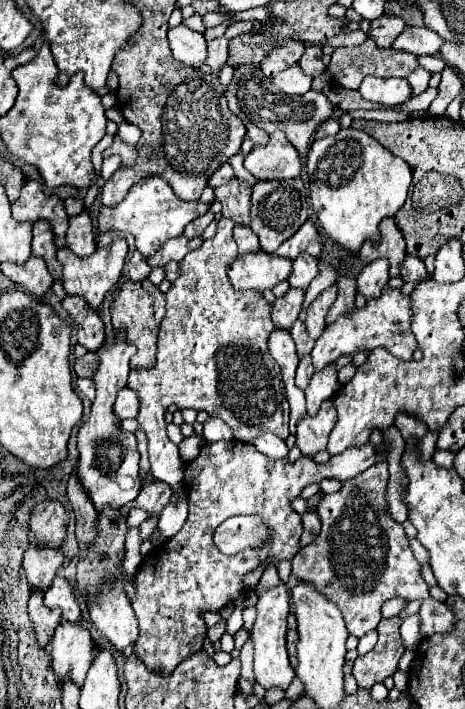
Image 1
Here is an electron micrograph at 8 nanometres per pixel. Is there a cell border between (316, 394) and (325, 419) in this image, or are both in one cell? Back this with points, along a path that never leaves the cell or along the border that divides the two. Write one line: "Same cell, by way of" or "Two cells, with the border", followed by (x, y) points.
Two cells, with the border (307, 414), (315, 416), (319, 412), (319, 407), (323, 404), (323, 401), (326, 401), (327, 399), (332, 399)

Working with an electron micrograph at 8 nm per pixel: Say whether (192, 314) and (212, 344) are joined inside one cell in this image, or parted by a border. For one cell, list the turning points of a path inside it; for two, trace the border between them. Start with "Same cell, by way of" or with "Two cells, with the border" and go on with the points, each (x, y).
Same cell, by way of (206, 331)

